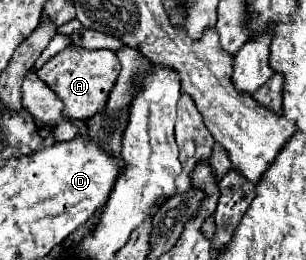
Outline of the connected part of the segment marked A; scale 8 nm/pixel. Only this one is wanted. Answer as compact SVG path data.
M69 47L51 57L37 75L59 95L65 109L63 115L67 119L81 119L87 121L99 111L105 109L105 103L109 99L109 91L113 89L113 83L119 75L119 59L115 51L109 49L81 49L81 47Z

